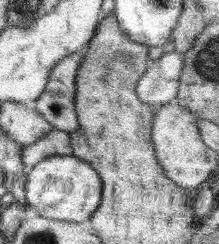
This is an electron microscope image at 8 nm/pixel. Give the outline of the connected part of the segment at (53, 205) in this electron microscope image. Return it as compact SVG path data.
M73 155L53 156L33 166L27 175L24 194L33 214L79 223L91 219L91 213L100 206L102 187L99 174L85 160Z

